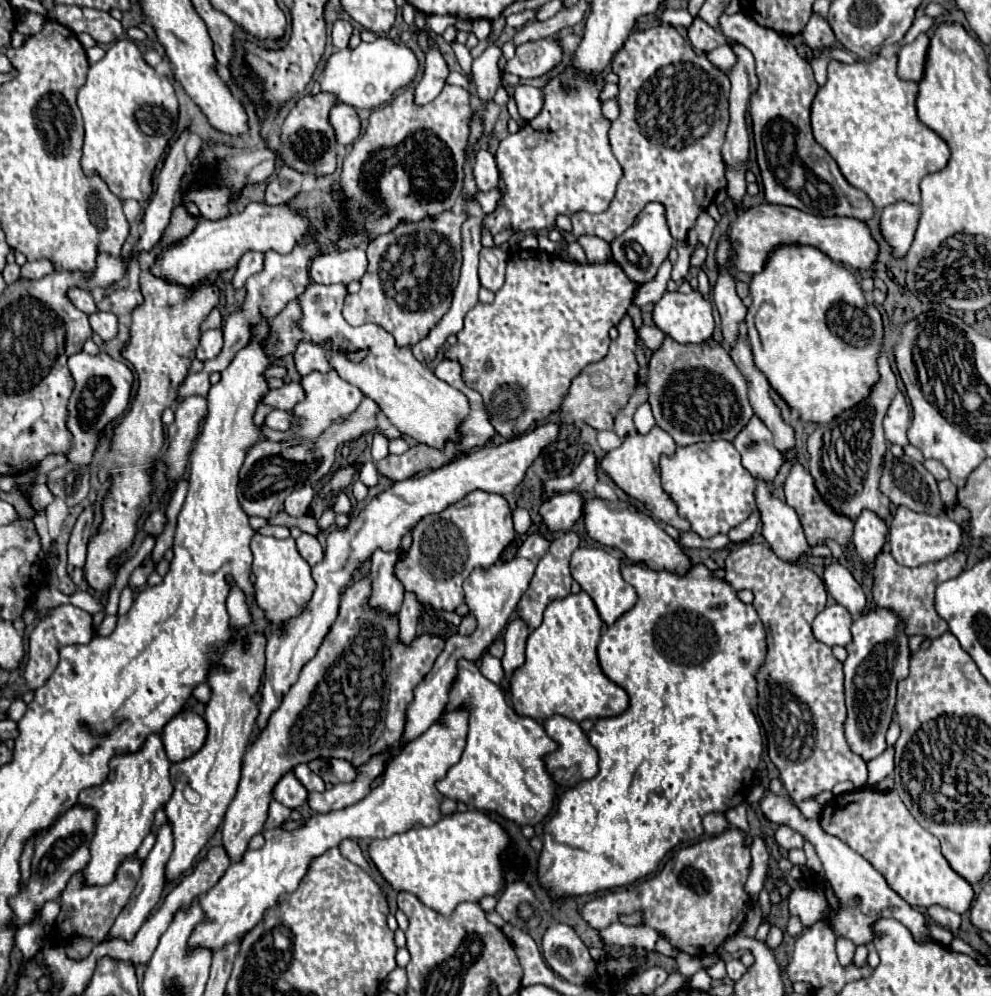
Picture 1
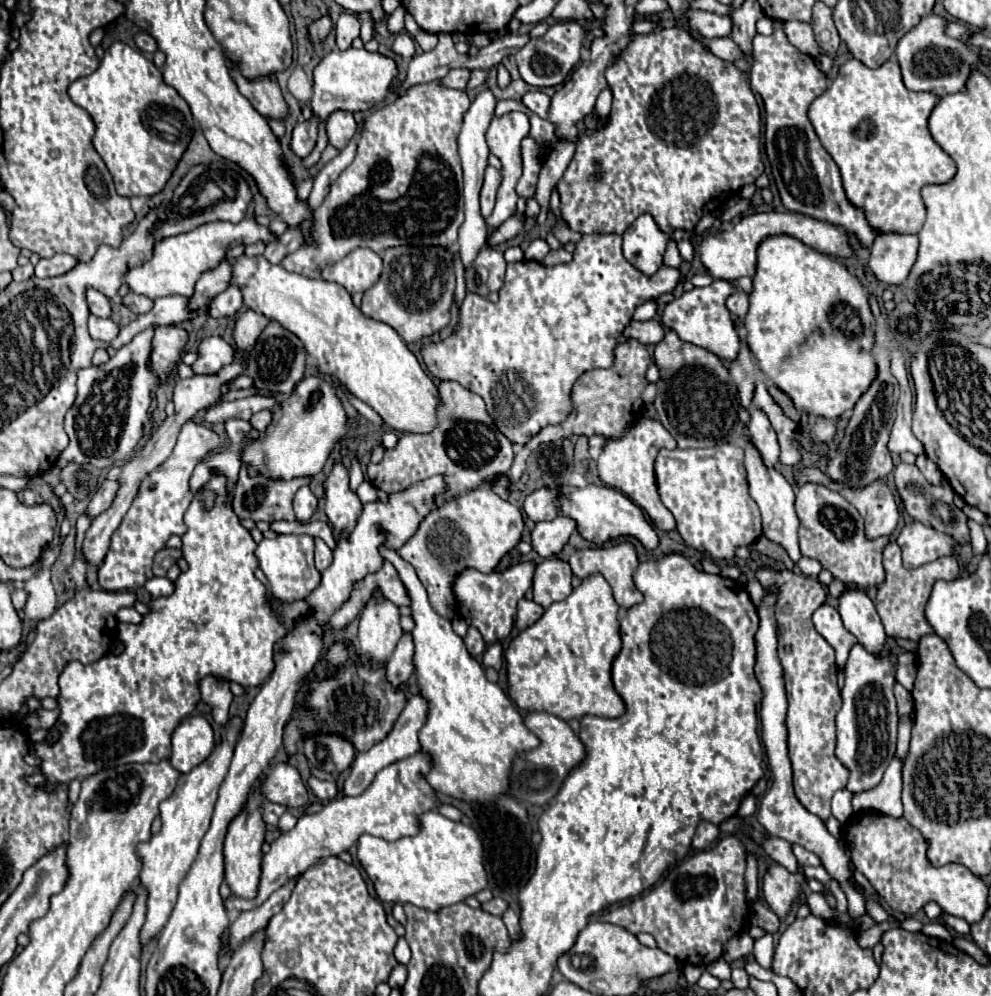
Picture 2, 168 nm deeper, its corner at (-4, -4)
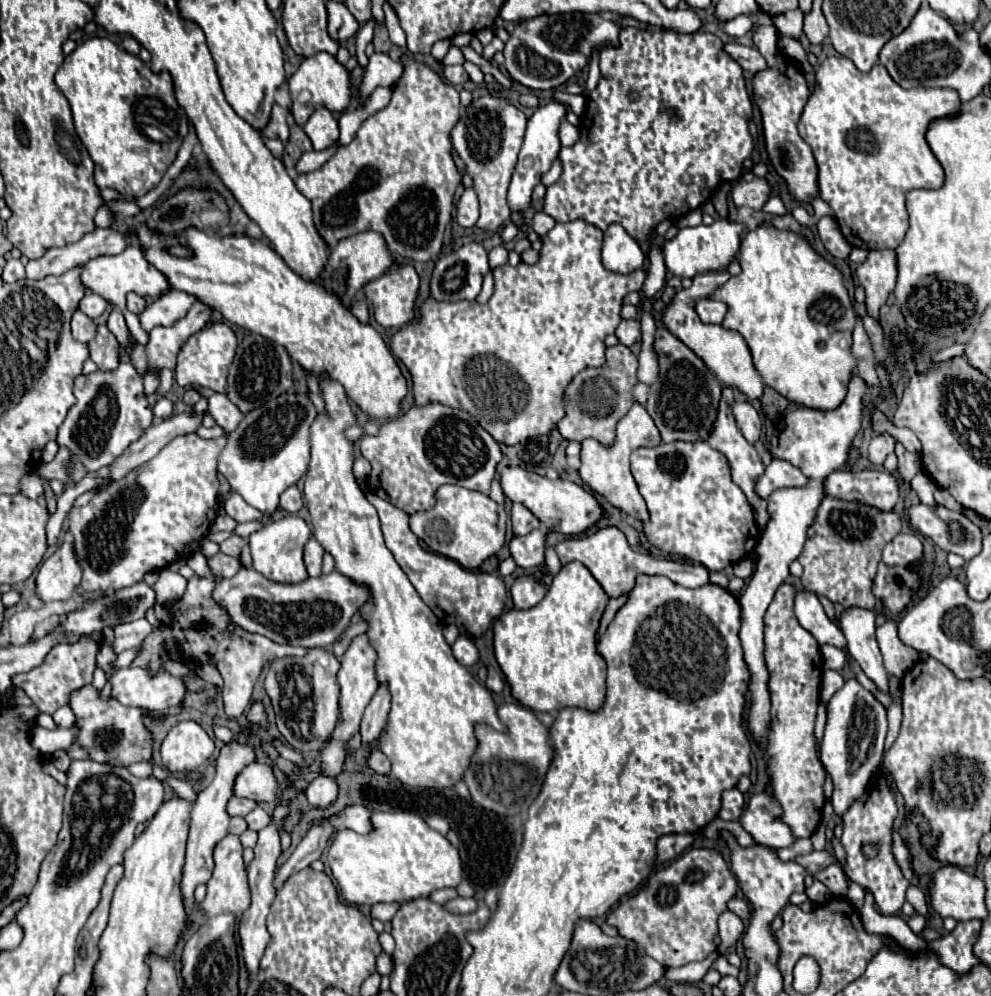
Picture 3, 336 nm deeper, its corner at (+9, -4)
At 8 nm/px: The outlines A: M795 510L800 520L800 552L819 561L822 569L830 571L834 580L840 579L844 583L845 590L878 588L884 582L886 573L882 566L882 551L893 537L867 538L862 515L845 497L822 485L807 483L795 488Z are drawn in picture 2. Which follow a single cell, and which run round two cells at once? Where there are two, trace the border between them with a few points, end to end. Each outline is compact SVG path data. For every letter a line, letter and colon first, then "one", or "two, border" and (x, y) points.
A: one

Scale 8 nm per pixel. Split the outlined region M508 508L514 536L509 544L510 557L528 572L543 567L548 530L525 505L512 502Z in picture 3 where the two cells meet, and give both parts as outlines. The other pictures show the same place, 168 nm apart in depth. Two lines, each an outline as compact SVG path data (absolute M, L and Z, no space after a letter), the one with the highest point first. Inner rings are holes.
M512 502L509 506L511 506L511 510L508 508L509 519L512 523L514 536L526 535L542 527L540 520L525 505Z
M540 527L526 535L513 536L509 544L509 549L510 557L513 557L516 565L528 572L533 572L534 568L543 567L547 534L548 530Z

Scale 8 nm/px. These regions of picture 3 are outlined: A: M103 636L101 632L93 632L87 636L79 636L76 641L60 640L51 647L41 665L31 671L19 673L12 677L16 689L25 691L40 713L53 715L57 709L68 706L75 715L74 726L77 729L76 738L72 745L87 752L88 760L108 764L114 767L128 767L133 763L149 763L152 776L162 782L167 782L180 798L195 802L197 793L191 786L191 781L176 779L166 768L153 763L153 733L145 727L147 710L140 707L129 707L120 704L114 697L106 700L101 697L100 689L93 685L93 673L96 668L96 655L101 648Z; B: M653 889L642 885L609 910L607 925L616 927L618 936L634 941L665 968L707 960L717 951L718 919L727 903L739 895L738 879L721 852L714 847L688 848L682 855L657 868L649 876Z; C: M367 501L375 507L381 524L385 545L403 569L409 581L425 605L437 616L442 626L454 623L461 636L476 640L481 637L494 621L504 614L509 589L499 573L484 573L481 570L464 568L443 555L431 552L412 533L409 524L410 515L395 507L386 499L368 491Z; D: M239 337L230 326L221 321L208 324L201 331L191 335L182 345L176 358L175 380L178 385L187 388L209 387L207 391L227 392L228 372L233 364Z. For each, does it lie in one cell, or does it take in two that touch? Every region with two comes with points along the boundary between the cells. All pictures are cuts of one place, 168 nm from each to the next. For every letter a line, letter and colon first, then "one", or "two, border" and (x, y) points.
A: two, border (91, 683), (88, 682), (76, 688), (68, 696), (68, 705)
B: one
C: one
D: one

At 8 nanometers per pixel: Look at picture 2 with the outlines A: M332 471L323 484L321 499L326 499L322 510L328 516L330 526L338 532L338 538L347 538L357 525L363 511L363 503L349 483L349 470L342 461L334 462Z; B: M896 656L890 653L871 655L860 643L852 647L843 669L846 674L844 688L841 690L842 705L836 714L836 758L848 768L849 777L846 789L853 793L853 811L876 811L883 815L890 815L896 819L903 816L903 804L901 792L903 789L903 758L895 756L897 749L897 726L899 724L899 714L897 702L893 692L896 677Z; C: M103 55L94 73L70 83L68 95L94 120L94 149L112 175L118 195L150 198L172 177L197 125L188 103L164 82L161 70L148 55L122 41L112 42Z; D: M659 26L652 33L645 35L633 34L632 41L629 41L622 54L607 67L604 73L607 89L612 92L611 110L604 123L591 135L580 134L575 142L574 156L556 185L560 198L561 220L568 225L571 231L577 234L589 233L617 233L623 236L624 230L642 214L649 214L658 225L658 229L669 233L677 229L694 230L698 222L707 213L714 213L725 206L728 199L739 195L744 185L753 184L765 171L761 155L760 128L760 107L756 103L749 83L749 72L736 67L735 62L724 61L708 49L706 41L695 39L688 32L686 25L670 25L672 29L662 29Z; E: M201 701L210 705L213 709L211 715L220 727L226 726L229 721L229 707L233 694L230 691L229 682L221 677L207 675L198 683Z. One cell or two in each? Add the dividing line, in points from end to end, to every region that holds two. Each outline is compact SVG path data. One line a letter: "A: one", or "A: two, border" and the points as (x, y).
A: one
B: two, border (895, 756), (887, 764), (878, 784), (867, 791), (853, 794)
C: one
D: one
E: one

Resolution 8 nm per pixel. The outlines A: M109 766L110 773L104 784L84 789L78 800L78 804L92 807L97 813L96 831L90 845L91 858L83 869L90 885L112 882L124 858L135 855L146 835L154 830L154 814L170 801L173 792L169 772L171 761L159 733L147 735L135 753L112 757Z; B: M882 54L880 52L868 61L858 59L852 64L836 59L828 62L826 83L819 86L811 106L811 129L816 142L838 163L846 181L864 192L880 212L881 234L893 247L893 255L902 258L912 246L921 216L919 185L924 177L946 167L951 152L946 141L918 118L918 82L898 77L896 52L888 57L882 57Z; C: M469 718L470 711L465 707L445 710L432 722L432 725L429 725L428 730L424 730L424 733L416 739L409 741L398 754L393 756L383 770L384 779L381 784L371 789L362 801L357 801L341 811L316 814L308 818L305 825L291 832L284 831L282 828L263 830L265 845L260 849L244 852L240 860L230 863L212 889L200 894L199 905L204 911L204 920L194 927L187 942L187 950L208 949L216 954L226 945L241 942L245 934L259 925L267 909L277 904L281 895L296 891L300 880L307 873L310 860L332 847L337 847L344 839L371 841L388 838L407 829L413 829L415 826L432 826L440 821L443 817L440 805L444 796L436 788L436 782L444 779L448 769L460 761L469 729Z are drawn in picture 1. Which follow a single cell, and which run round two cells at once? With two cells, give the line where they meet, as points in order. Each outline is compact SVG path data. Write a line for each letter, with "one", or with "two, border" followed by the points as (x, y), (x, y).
A: one
B: two, border (918, 204), (900, 199), (891, 202), (878, 211)
C: one

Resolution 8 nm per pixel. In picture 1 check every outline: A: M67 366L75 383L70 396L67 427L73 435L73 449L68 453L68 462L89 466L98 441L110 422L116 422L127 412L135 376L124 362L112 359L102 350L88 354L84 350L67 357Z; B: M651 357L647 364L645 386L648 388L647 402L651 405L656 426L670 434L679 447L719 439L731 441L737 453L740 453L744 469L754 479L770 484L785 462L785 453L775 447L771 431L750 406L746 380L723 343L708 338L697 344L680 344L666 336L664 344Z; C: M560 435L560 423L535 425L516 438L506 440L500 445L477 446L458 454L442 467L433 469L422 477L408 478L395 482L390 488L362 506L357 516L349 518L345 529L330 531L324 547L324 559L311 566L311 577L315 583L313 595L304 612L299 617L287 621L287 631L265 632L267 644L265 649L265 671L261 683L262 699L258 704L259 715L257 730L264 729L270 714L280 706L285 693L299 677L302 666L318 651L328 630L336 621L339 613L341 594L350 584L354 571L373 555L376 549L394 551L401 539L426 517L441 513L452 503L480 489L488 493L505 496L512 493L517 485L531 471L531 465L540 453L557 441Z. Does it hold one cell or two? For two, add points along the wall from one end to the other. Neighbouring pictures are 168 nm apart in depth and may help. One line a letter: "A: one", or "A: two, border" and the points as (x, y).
A: one
B: two, border (755, 414), (735, 435), (731, 442)
C: one

